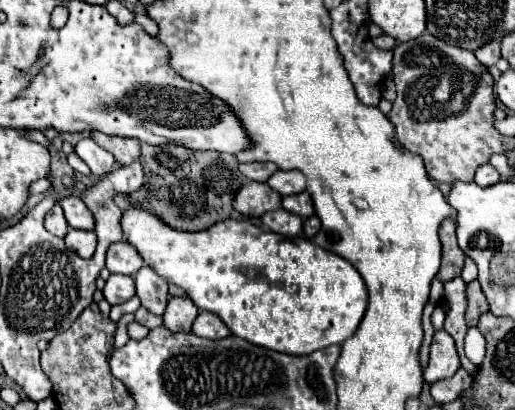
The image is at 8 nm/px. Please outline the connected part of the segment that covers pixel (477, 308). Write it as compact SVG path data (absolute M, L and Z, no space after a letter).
M474 280L466 286L466 300L468 300L468 306L466 306L466 324L468 326L476 326L478 324L478 318L488 312L488 304L486 304L486 298L482 294L482 288L480 288L480 282Z

